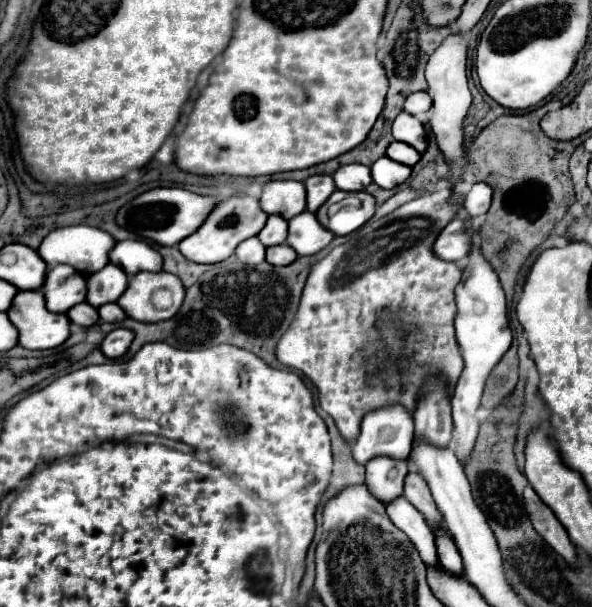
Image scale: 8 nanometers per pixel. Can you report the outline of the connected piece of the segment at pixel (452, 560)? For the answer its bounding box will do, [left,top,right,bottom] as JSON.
[435,531,463,577]

